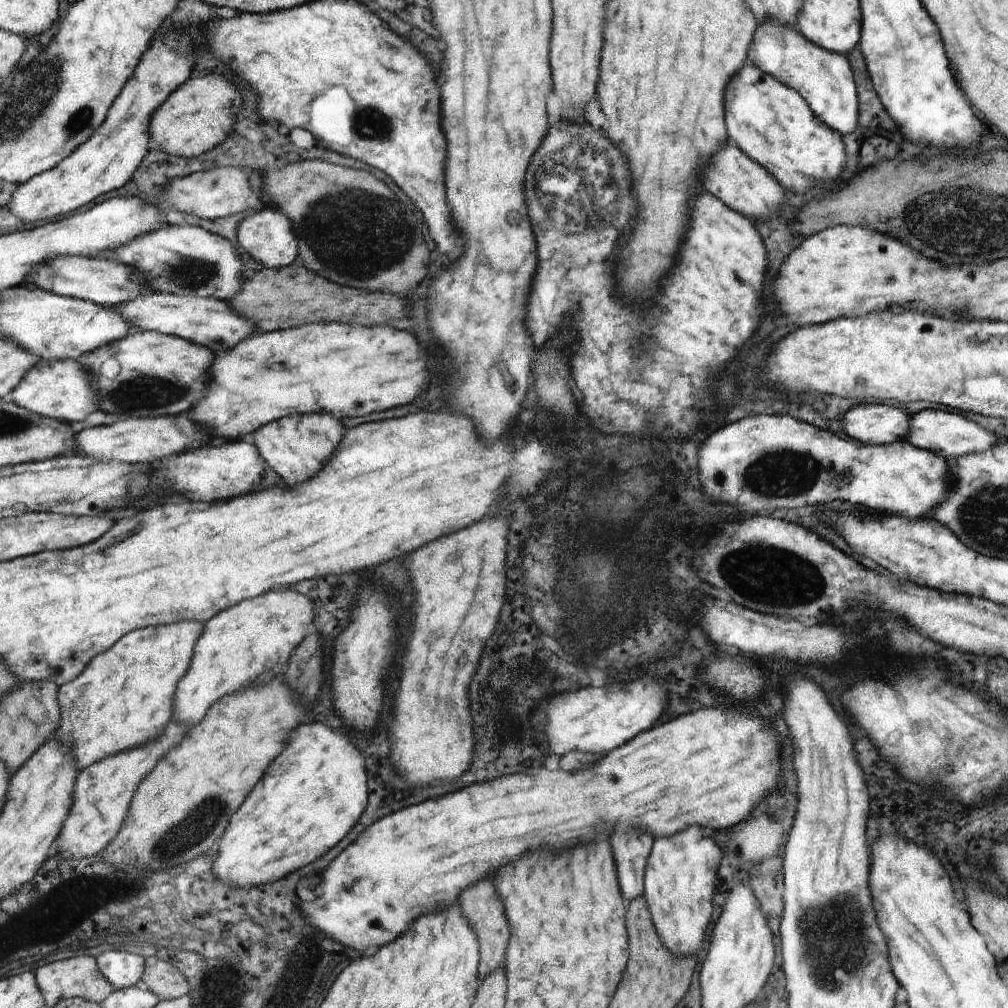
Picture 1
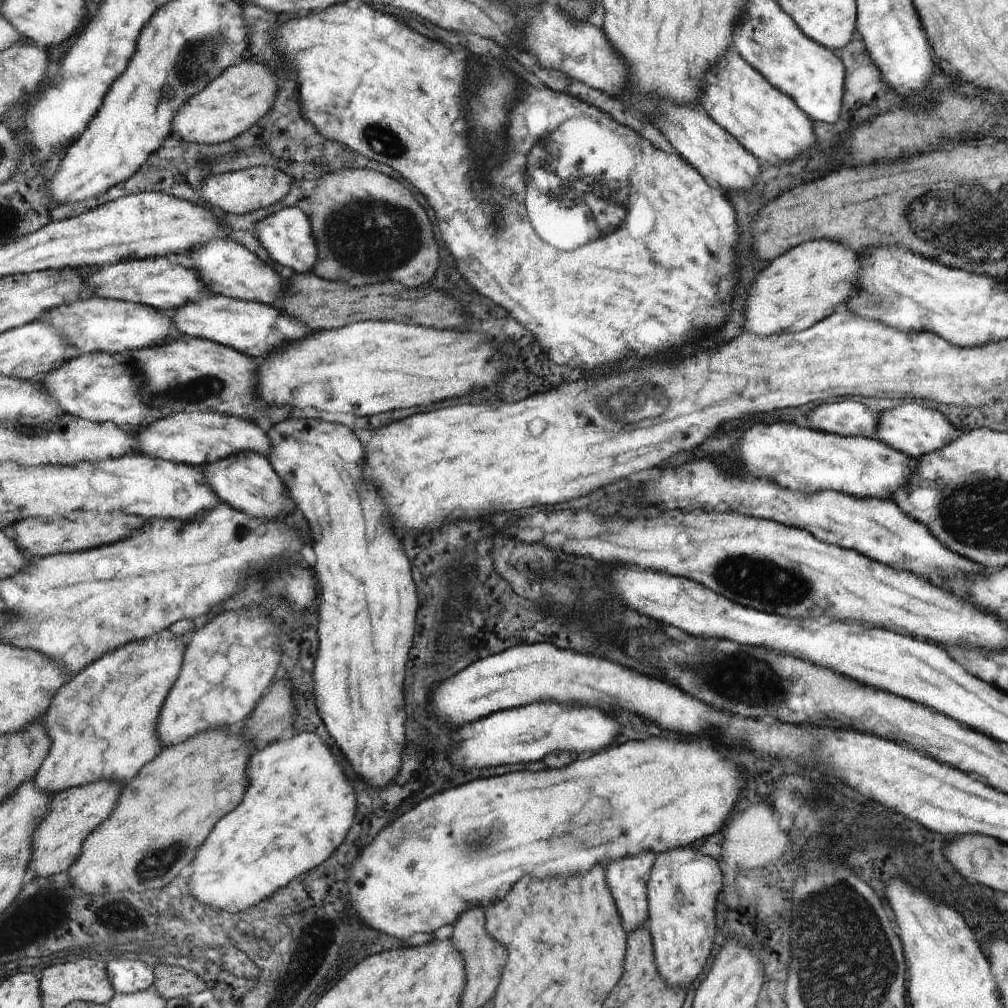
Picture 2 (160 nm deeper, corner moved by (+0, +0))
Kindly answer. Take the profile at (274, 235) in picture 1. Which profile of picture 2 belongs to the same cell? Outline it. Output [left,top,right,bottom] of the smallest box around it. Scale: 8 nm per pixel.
[255,205,317,273]

